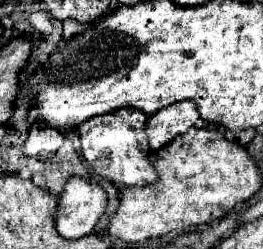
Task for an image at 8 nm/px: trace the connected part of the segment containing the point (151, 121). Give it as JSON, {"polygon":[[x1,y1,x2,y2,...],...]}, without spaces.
{"polygon":[[179,101,173,103,155,115,147,119,145,135,149,141,149,147,153,151,161,149,163,145,171,143,177,135,185,133,189,127,193,127,199,119,199,111,193,105,193,101]]}

